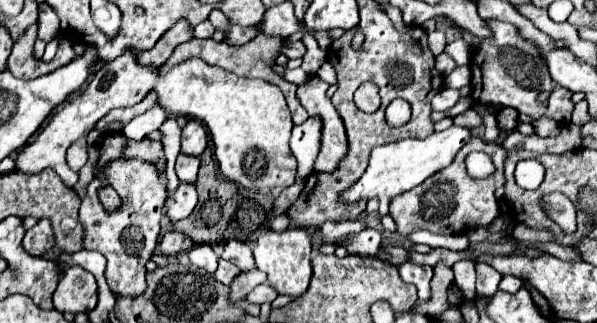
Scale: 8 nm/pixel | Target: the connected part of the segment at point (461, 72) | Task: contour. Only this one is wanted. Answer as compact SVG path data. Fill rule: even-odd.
M457 66L451 74L445 76L445 86L447 88L461 90L461 88L469 86L469 82L471 82L471 69L469 66Z

